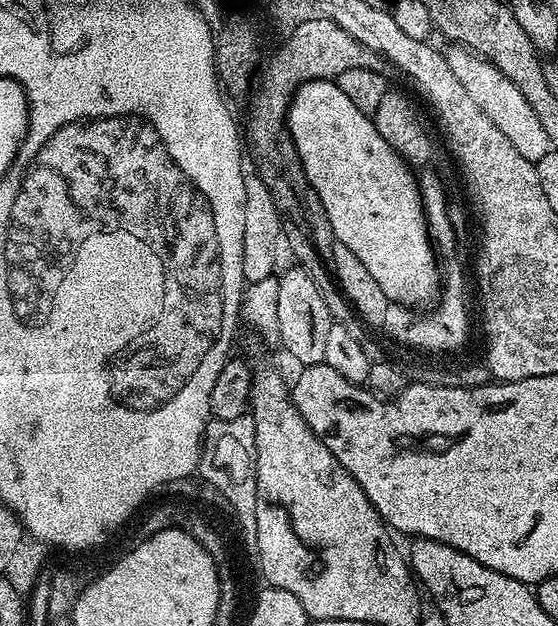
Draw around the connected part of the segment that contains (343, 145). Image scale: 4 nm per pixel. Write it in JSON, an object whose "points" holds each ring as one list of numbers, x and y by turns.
{"points":[[334,79,304,80,295,89,295,95,291,97,287,105,285,132,290,137,292,146,298,156,298,167,303,167,302,179,314,190,317,198,321,198,321,206,325,206,325,212,328,215,330,225,333,226,333,234,336,241,343,243,361,261,362,265,372,274,374,281,381,286,381,290,385,292,391,302,404,306,419,306,415,304,427,303,430,305,436,299,437,293,441,288,441,268,437,263,435,249,431,243,431,233,427,230,425,196,421,191,420,181,419,184,415,181,414,174,416,173,413,168,399,155,399,152,393,148,390,142,385,138,381,138,374,119,364,109,358,108,349,93,340,88]]}

